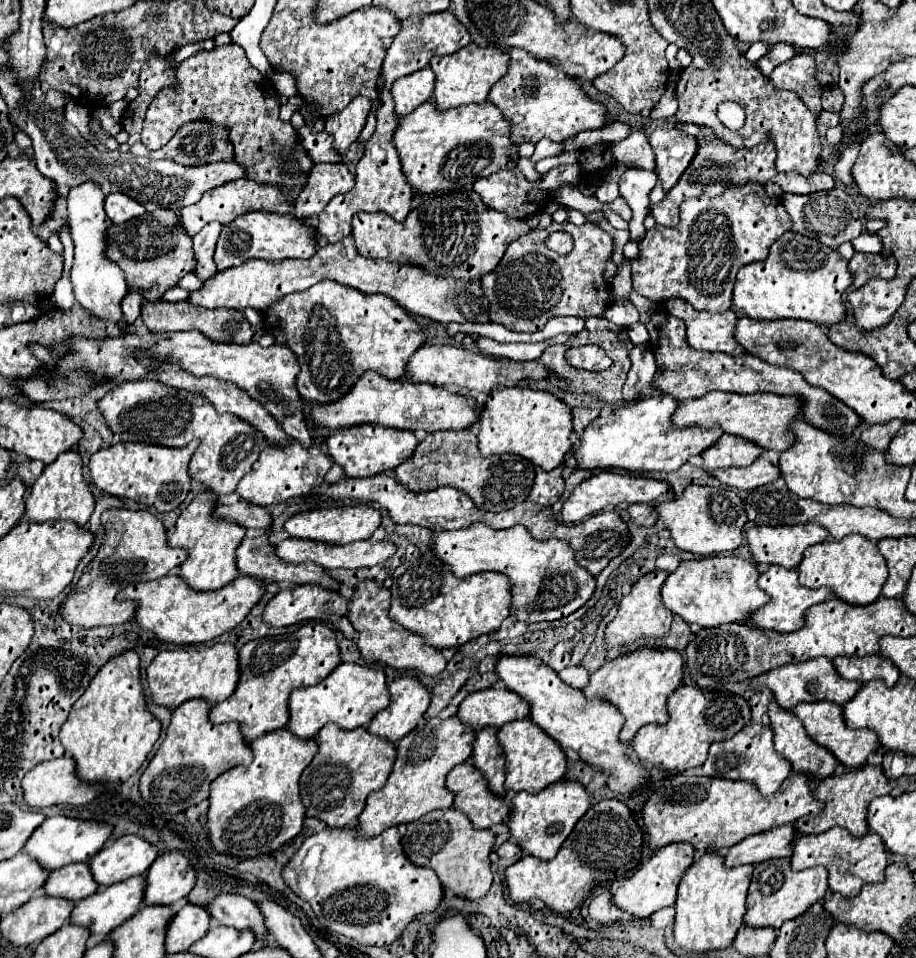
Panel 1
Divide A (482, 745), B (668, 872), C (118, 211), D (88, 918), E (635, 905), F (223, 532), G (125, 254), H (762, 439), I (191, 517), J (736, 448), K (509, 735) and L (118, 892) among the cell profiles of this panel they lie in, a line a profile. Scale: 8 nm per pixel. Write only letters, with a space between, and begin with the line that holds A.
A
B E
C
D L
F I
G
H
J
K

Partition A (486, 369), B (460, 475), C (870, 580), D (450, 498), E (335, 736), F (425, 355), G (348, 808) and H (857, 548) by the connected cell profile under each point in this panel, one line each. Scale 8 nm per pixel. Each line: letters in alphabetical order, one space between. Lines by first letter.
A F
B
C H
D
E G

